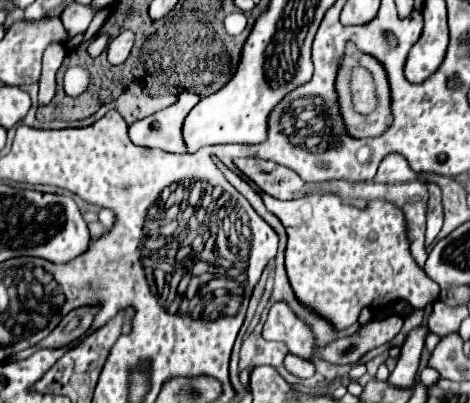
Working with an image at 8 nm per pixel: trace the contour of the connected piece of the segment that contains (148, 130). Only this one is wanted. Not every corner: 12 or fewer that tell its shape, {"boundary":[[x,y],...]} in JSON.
{"boundary":[[196,93],[134,121],[128,137],[138,147],[186,151],[182,119],[200,101]]}

